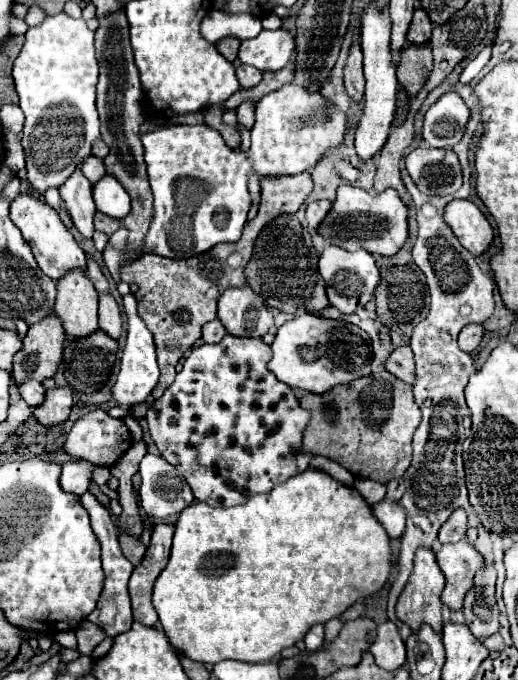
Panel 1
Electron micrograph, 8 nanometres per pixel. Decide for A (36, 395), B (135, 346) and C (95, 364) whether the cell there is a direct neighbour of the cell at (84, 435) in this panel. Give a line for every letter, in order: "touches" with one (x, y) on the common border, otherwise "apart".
A: apart
B: touches (113, 416)
C: apart

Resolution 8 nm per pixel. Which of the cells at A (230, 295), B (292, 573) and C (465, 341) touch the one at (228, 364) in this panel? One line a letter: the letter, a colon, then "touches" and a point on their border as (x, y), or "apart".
A: touches (243, 335)
B: touches (252, 494)
C: apart

